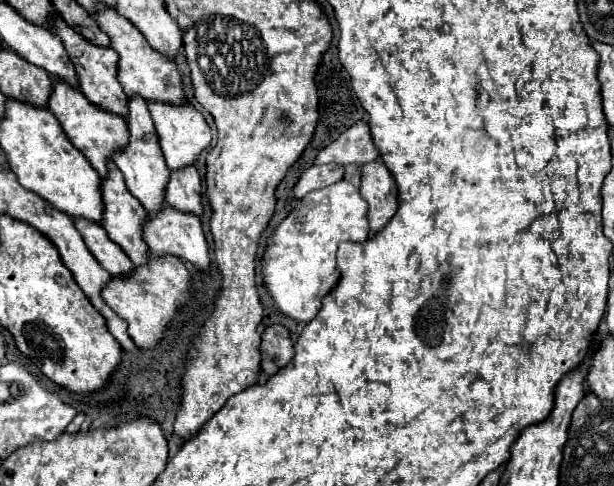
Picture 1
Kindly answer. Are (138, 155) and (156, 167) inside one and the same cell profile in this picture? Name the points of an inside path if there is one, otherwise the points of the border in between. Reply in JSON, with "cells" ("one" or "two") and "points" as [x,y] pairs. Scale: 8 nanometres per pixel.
{"cells":"one","points":[[146,159],[156,165]]}

